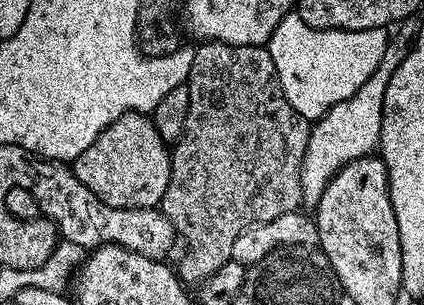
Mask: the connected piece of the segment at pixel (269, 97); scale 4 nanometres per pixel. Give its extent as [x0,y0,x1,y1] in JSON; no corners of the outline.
[161,41,312,284]

